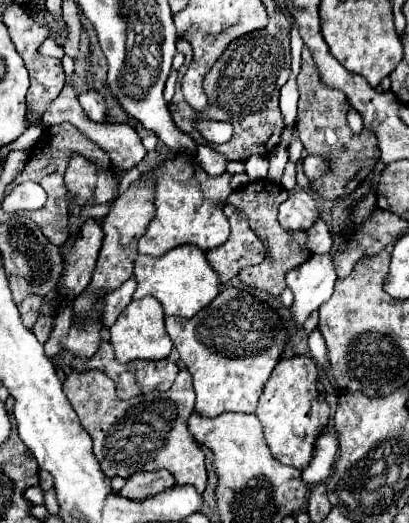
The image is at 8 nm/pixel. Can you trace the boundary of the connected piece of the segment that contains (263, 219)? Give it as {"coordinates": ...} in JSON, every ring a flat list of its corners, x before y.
{"coordinates":[[259,180,259,182,251,182,243,188,237,188,231,192,231,196,225,200,225,204,235,206,237,210,247,214,249,226,251,230,263,240,265,244,265,260,257,266,251,268,243,268,239,272,239,280,245,286,263,290,271,296,279,296,287,284,285,284,285,274,297,266,301,266,303,262,307,262,307,258,311,258,311,252,307,250,305,242,307,242,307,232,287,232,279,226,277,222,277,208,279,204,287,198,289,194,283,188,277,188,277,184,269,182,269,180]]}

